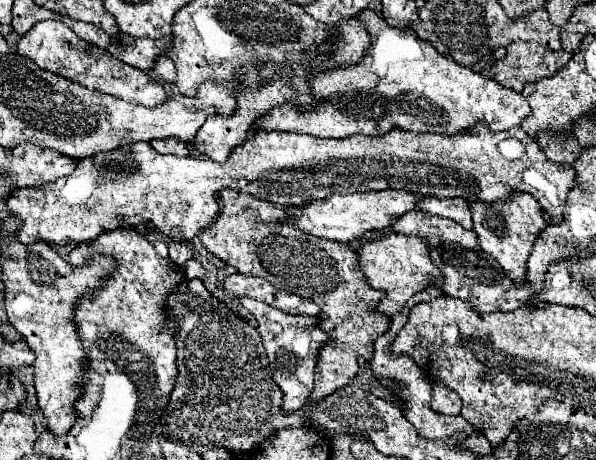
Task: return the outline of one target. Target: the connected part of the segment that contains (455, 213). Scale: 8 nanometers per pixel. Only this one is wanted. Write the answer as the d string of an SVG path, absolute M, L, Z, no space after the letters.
M420 198L418 208L430 214L436 214L440 218L450 218L458 222L462 228L472 230L472 212L468 208L468 200L464 198L452 198L452 200L436 200L436 198Z

